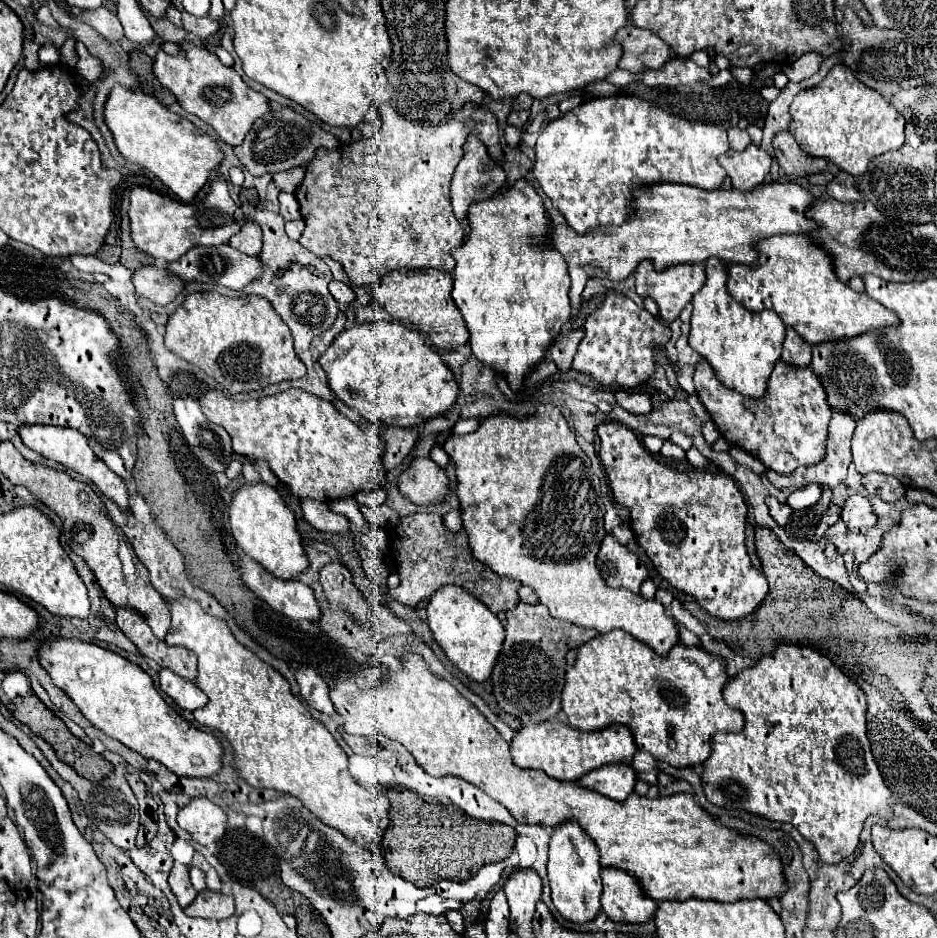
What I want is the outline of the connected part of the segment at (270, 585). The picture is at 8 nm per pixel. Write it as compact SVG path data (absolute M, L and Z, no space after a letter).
M244 557L242 579L272 609L276 609L278 613L290 619L316 623L322 615L322 609L310 587L306 587L298 579L290 579L290 581L276 579L262 565L250 561L250 557Z

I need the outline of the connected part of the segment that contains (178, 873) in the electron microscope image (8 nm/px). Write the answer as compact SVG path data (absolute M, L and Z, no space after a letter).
M174 863L170 875L168 875L168 883L172 887L172 893L176 895L180 907L186 907L188 903L194 901L196 897L196 891L194 887L190 885L190 879L188 879L188 867L182 865L182 863Z

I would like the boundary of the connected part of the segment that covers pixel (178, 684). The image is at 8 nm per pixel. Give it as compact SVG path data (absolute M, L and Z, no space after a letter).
M168 669L160 671L160 689L180 707L186 711L194 711L200 709L202 705L206 705L206 695L190 681L180 679L178 675L174 675Z

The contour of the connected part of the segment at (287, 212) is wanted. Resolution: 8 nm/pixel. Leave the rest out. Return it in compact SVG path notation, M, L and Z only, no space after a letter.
M280 193L280 215L284 217L284 221L300 219L300 207L292 193Z

